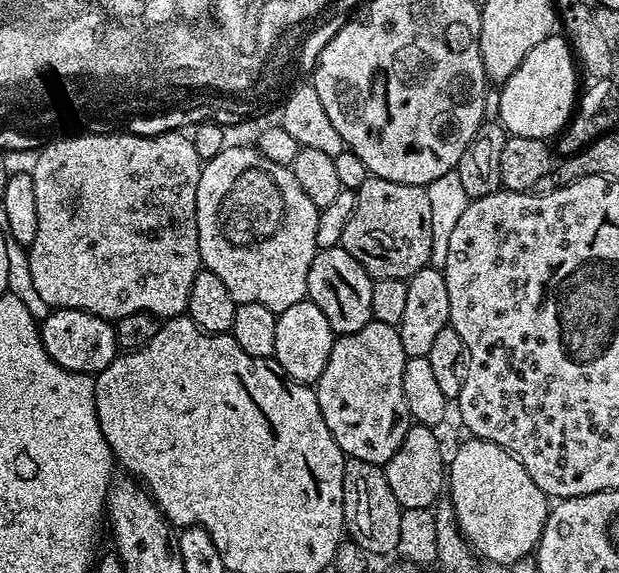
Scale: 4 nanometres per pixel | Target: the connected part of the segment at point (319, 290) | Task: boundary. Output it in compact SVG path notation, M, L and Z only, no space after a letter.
M341 245L324 248L315 254L312 268L308 268L308 284L306 298L328 316L328 324L334 329L335 335L341 336L360 332L372 320L372 288L375 279L361 266Z

